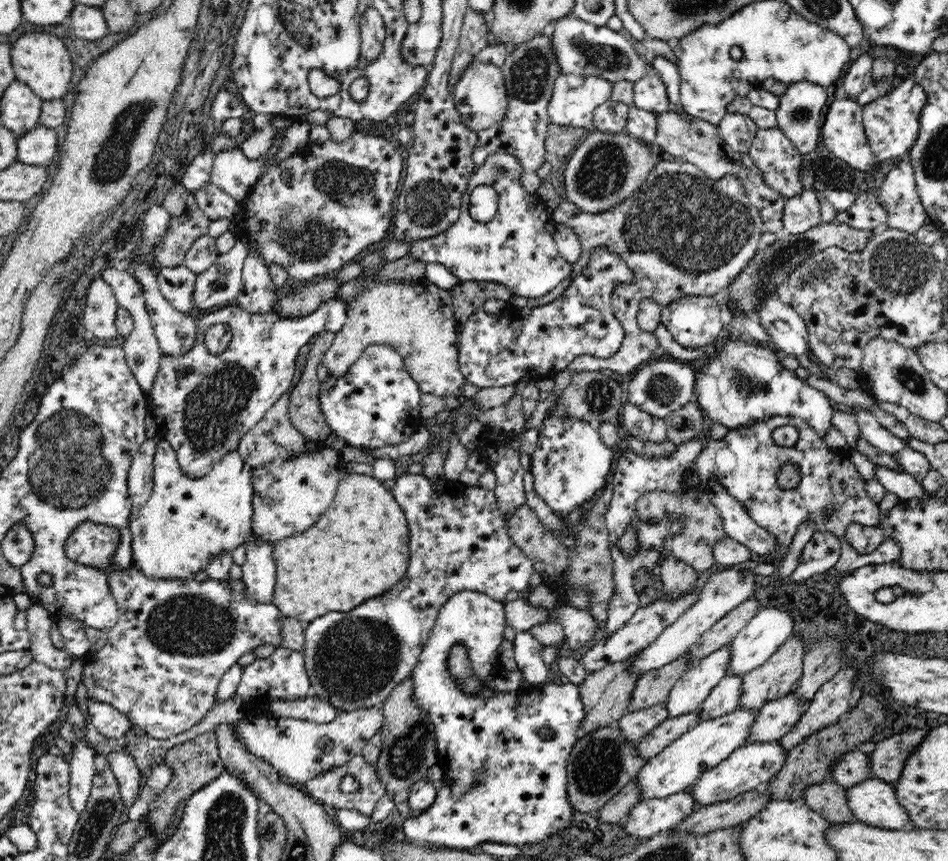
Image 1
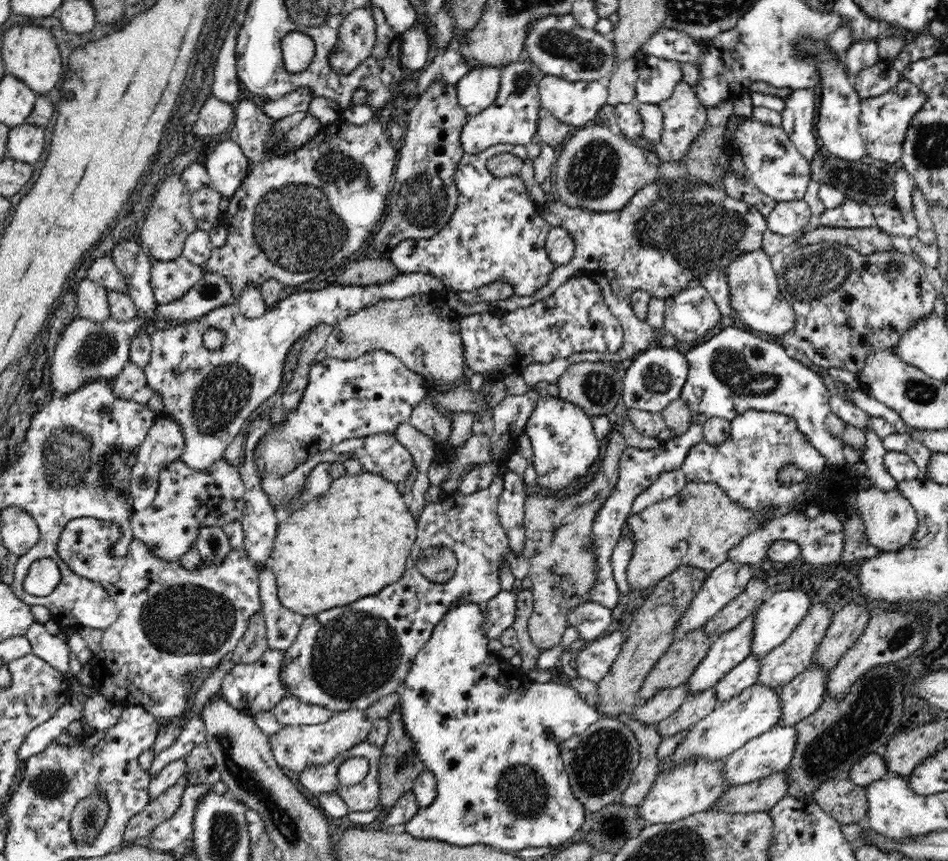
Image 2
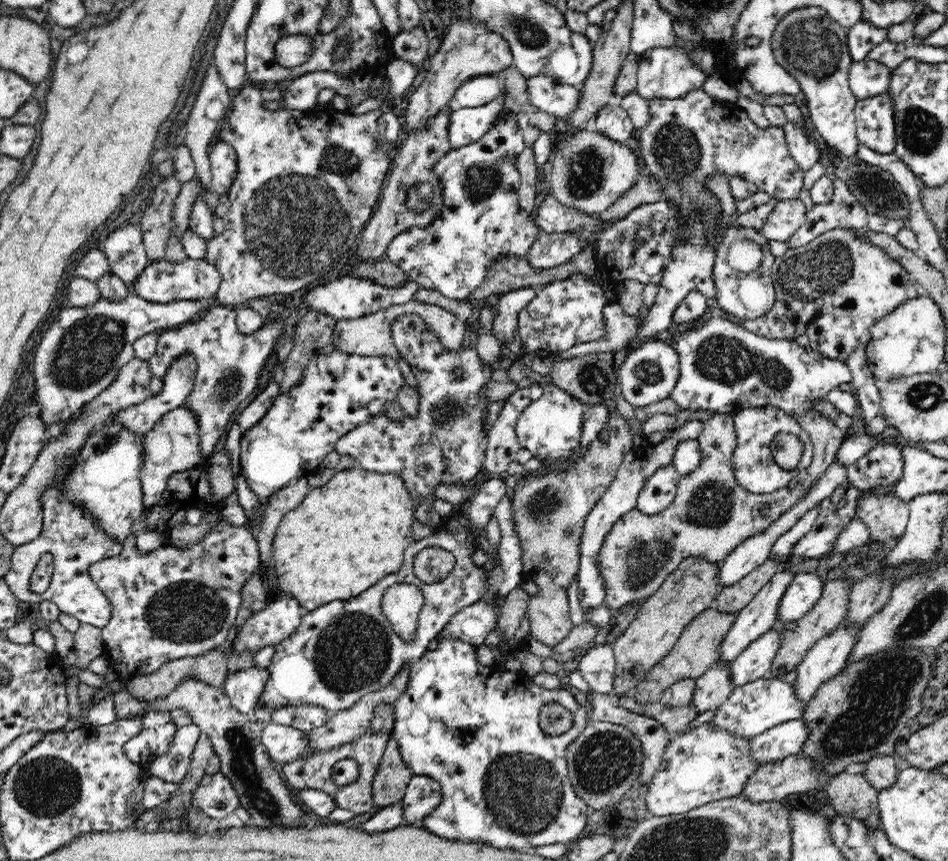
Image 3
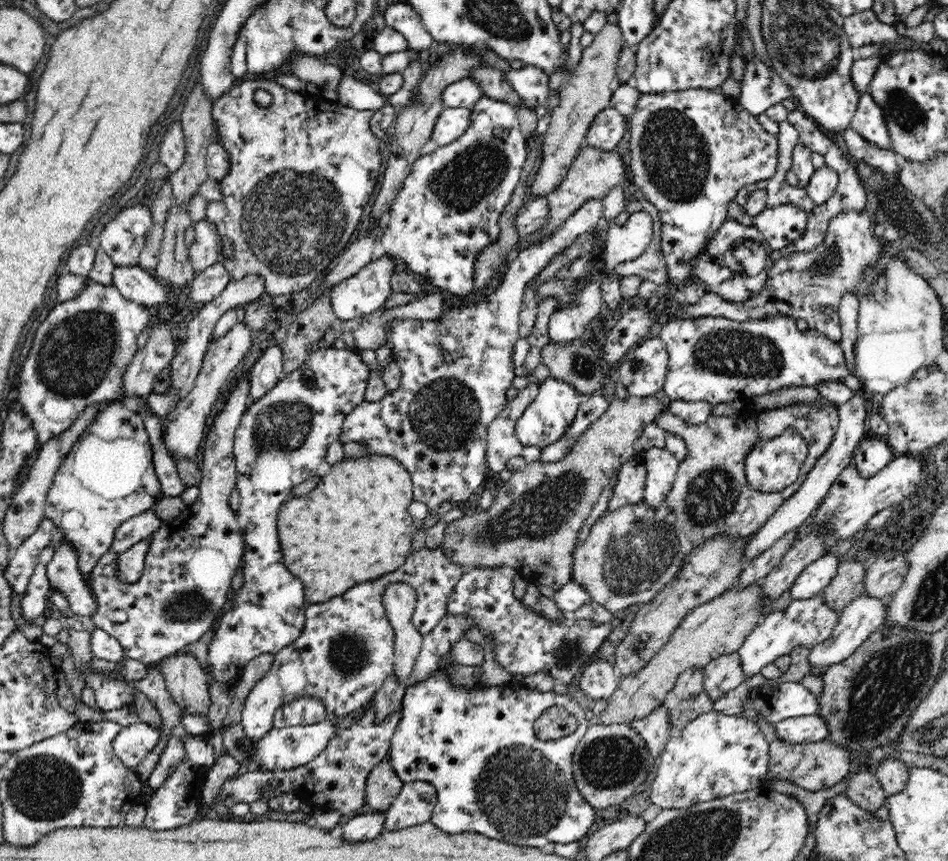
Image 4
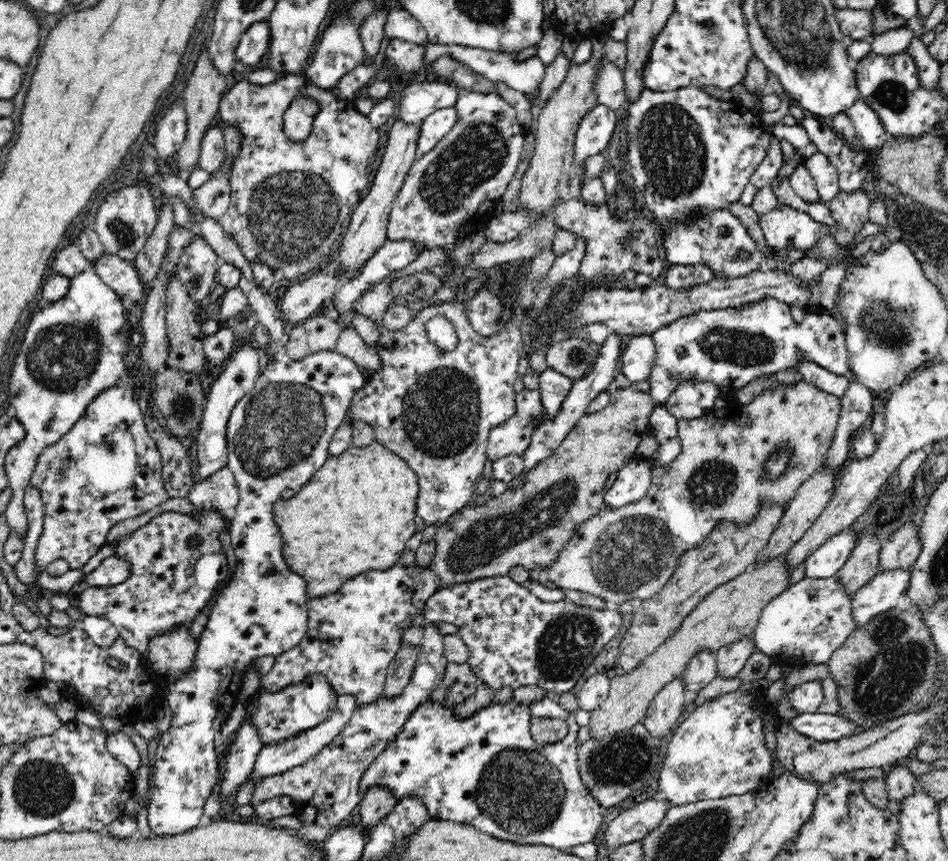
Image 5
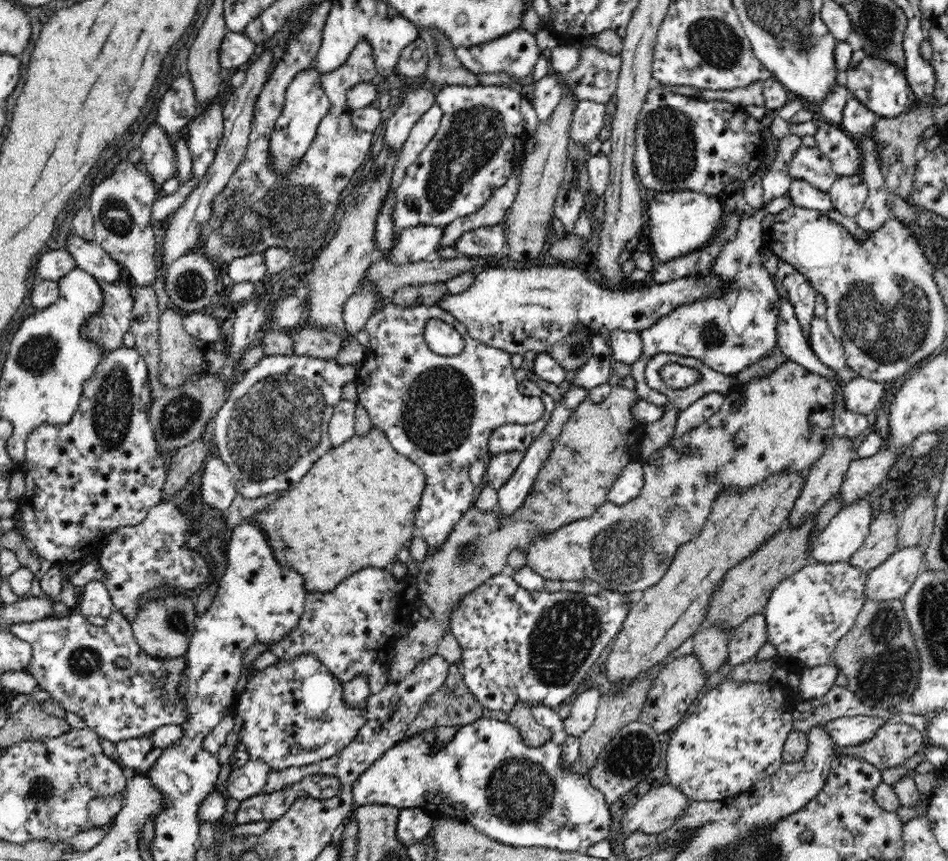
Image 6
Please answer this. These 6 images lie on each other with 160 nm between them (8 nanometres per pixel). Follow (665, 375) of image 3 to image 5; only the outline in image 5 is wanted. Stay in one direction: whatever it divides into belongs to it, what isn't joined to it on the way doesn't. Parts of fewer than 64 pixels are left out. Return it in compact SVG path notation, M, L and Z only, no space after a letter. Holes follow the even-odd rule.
M651 335L629 336L621 355L621 372L631 385L649 379L657 355L657 348Z

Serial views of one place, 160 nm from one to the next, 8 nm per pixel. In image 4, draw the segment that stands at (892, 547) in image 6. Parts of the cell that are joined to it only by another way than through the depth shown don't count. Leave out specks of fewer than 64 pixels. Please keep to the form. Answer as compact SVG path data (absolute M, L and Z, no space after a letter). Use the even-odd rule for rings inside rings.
M848 561L838 566L834 578L823 590L822 603L826 603L836 615L860 595L864 595L865 565L858 561Z

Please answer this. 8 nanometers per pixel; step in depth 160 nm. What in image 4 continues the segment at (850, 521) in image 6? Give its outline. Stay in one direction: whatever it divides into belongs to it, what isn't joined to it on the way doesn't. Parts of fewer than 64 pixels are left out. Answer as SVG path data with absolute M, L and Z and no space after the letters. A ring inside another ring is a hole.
M824 555L812 561L794 581L790 588L793 600L801 601L818 595L830 584L837 572L838 558L833 555Z

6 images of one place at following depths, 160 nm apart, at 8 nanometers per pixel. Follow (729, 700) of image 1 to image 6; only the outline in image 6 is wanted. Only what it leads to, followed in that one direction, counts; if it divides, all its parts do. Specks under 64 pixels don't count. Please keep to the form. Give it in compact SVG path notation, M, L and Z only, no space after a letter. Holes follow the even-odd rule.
M809 561L796 574L778 584L762 612L767 642L776 648L777 660L805 669L829 663L838 641L854 626L864 606L867 573L858 571L848 561L832 564Z

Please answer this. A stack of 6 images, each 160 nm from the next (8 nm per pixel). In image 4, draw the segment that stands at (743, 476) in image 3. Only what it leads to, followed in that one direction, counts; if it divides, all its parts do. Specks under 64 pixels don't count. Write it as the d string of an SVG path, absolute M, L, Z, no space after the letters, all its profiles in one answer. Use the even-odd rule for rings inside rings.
M785 428L780 436L762 438L748 452L745 460L745 473L748 485L761 493L779 493L798 478L801 466L808 457L808 444L794 428Z

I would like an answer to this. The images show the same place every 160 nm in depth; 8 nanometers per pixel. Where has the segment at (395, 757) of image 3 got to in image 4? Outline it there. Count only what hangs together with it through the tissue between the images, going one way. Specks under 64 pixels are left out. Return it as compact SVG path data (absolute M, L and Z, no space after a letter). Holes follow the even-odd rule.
M389 754L374 767L366 782L365 804L372 812L387 811L402 791L404 783L390 764Z

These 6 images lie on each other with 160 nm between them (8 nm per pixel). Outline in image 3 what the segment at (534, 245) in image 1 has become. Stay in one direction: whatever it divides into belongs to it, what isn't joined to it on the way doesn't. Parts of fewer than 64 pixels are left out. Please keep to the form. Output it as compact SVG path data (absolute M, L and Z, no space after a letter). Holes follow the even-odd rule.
M508 109L505 119L500 119L480 140L447 152L434 168L434 173L442 181L446 201L442 216L426 230L412 228L398 234L388 246L386 259L399 266L406 276L416 280L422 287L434 289L450 299L464 300L482 284L489 268L498 259L516 257L526 259L527 262L529 250L534 248L534 242L538 240L542 229L538 227L534 216L521 210L518 196L521 182L519 170L508 161L508 156L514 158L526 148L522 132L519 115Z

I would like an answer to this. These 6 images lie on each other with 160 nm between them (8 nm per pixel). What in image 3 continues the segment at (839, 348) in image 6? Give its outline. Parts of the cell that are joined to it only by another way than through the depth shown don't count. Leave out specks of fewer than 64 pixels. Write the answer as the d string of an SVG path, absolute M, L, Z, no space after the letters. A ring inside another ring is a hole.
M722 318L708 320L698 330L688 330L675 336L671 345L678 353L680 374L671 392L674 402L682 409L708 410L713 414L731 414L745 408L778 407L786 414L805 415L815 410L815 404L839 384L851 384L852 373L844 361L827 359L810 347L802 348L796 341L768 339L758 336L742 325L736 325Z

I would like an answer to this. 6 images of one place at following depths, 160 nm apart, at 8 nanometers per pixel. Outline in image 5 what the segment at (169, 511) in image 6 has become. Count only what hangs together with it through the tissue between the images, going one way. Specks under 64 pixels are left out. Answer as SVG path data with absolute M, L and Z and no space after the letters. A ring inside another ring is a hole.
M198 507L196 513L165 512L126 535L115 556L131 562L128 580L112 586L92 586L79 597L83 615L104 617L116 627L126 645L147 654L150 640L189 626L198 613L230 579L220 534L229 532L230 519L223 512Z

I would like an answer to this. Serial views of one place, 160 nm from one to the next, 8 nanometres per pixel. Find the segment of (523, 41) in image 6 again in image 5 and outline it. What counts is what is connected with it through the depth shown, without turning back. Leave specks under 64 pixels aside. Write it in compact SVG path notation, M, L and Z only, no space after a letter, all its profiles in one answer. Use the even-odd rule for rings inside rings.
M428 42L424 48L422 66L431 66L436 59L446 55L450 55L456 61L461 62L474 72L485 76L488 80L504 82L510 88L524 93L531 99L534 99L545 77L546 65L537 56L518 62L514 59L515 54L507 52L489 51L483 48L472 48L462 45L441 45L434 42Z

